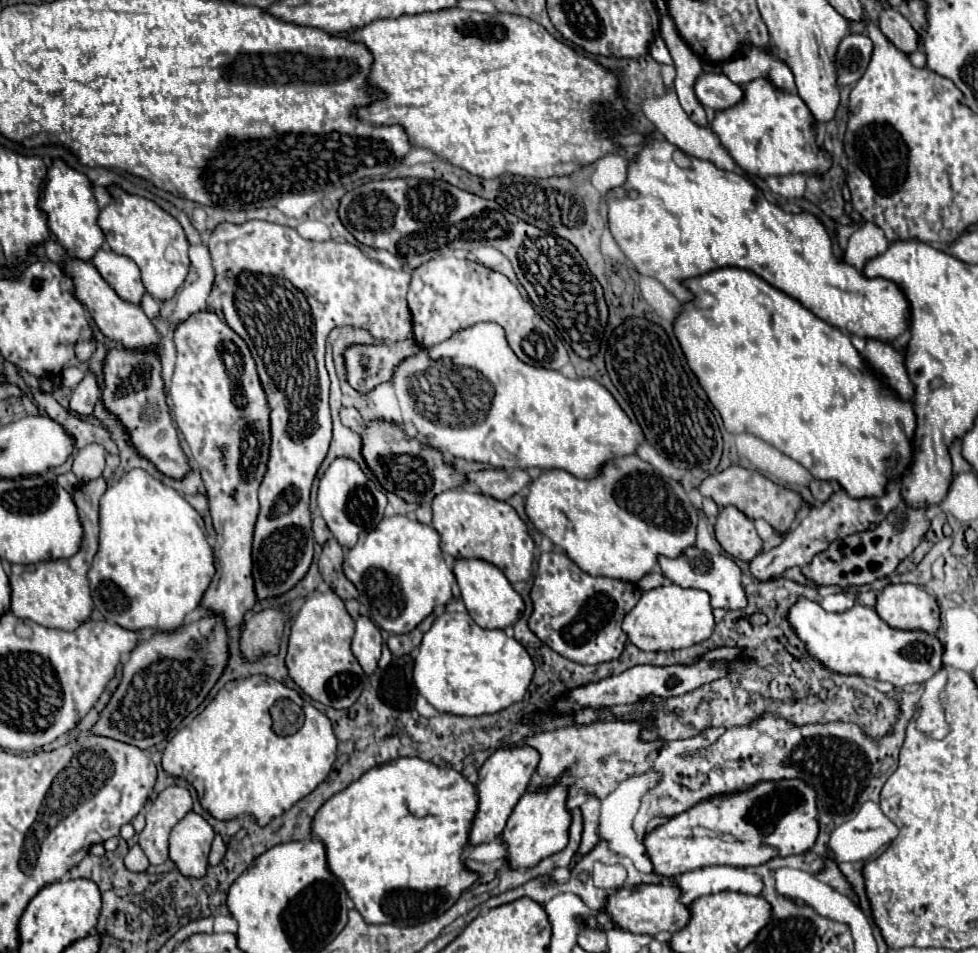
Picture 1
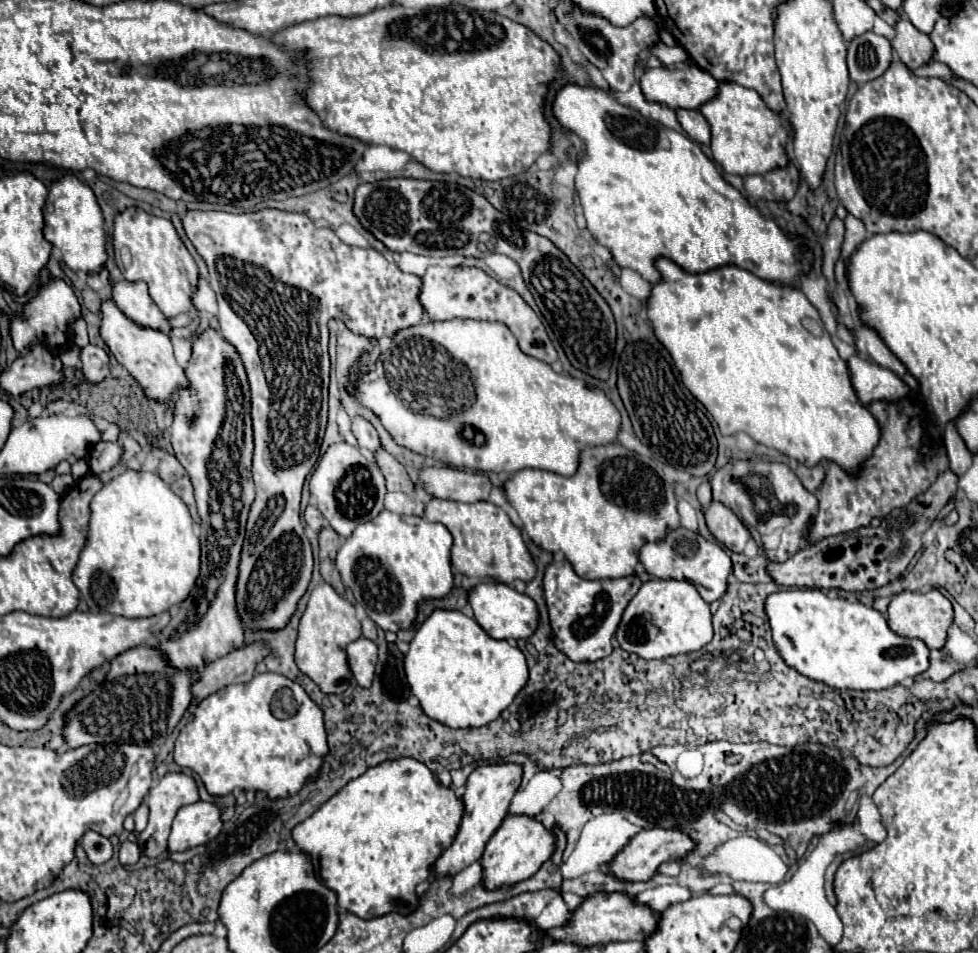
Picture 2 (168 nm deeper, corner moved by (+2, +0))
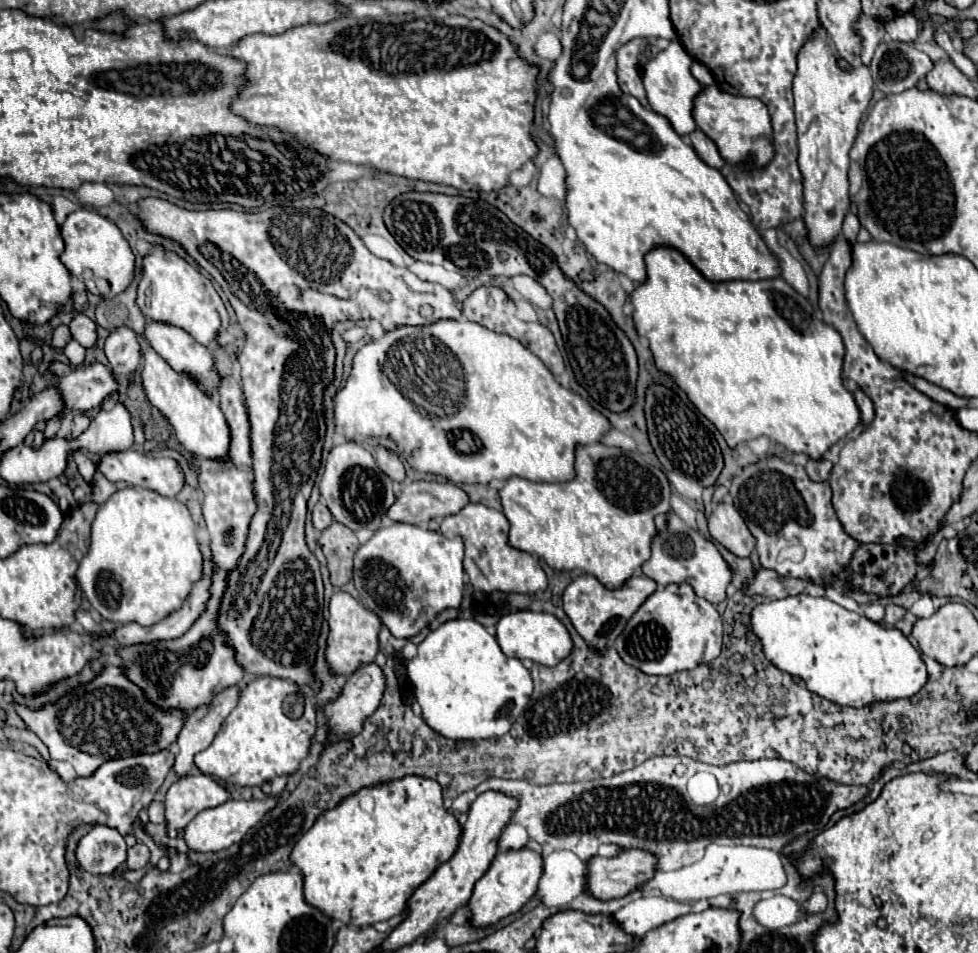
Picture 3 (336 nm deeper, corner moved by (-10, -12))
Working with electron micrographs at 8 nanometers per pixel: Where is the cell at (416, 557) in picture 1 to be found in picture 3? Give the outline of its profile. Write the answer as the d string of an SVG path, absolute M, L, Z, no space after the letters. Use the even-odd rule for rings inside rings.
M391 523L375 531L375 535L357 549L353 581L359 595L365 601L365 607L373 613L379 613L383 625L399 639L409 639L419 635L441 611L459 607L463 597L463 541L461 537L447 539L437 531L421 529L407 523Z

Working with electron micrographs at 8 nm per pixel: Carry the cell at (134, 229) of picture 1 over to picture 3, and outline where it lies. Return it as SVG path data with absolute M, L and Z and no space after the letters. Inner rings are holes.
M153 247L143 259L143 279L137 289L137 305L147 319L181 327L201 345L213 343L219 329L227 329L230 323L225 305L211 281L185 259L163 247Z

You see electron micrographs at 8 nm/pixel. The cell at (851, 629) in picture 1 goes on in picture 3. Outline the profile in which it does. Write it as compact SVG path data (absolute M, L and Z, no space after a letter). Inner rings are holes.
M799 593L755 605L751 631L775 667L803 679L811 693L837 705L865 707L875 701L905 699L927 683L927 667L919 651L899 629L873 623L825 597Z

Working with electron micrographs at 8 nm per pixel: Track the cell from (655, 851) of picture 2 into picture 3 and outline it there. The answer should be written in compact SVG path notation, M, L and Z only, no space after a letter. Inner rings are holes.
M625 849L617 857L591 857L587 861L587 891L609 901L625 897L655 873L655 857L641 849Z

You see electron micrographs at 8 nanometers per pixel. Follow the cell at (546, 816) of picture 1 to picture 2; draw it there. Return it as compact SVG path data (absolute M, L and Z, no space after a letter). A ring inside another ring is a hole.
M507 815L495 835L489 839L485 853L481 857L483 863L483 881L487 881L487 889L497 889L499 885L513 885L515 881L523 881L539 871L539 867L553 855L555 851L555 835L541 821L529 815Z

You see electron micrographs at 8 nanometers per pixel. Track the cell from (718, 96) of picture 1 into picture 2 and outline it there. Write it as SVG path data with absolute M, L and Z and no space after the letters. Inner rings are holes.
M697 65L691 67L679 67L679 69L645 69L641 79L641 89L643 95L649 101L657 101L663 105L669 105L671 109L699 109L699 105L705 105L707 101L711 101L711 97L715 97L715 93L719 91L719 81L713 79L707 71L699 69Z

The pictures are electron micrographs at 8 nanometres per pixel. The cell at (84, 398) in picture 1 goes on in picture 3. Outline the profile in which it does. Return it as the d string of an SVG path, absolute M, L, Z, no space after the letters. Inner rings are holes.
M117 327L105 341L109 369L115 375L129 375L141 365L141 345L131 327Z

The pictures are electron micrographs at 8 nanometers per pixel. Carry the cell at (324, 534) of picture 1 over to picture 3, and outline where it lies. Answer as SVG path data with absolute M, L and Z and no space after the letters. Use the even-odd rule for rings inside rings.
M319 501L315 507L313 507L313 527L317 531L323 531L327 525L331 525L333 517L331 517L331 511L327 509L327 505L323 501Z

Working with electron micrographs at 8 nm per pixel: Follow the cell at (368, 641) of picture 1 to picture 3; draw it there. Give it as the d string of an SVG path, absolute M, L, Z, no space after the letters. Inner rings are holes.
M369 663L369 665L363 665L361 669L357 669L347 679L341 695L337 699L331 699L325 705L323 721L327 727L327 741L337 743L337 741L347 741L347 739L355 737L363 729L363 723L367 721L367 717L373 715L373 711L379 707L379 701L383 697L383 689L385 689L385 679L383 679L381 667L377 667L375 663Z

